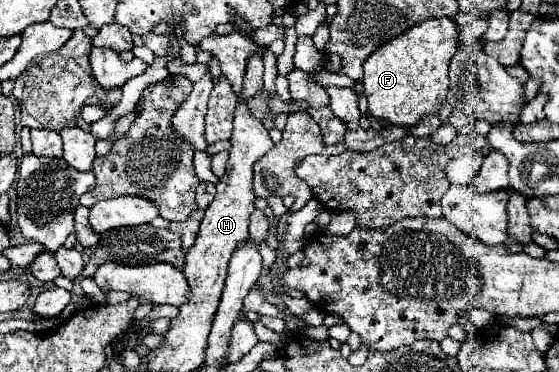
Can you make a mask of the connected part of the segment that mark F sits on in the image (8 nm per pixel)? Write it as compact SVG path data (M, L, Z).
M433 18L415 24L413 28L405 30L405 34L399 34L399 38L393 38L391 42L383 44L375 54L371 54L371 58L367 58L367 62L363 64L365 96L371 114L395 126L415 126L429 114L437 112L449 90L447 72L449 72L449 62L457 50L457 40L459 40L459 26L451 18Z

